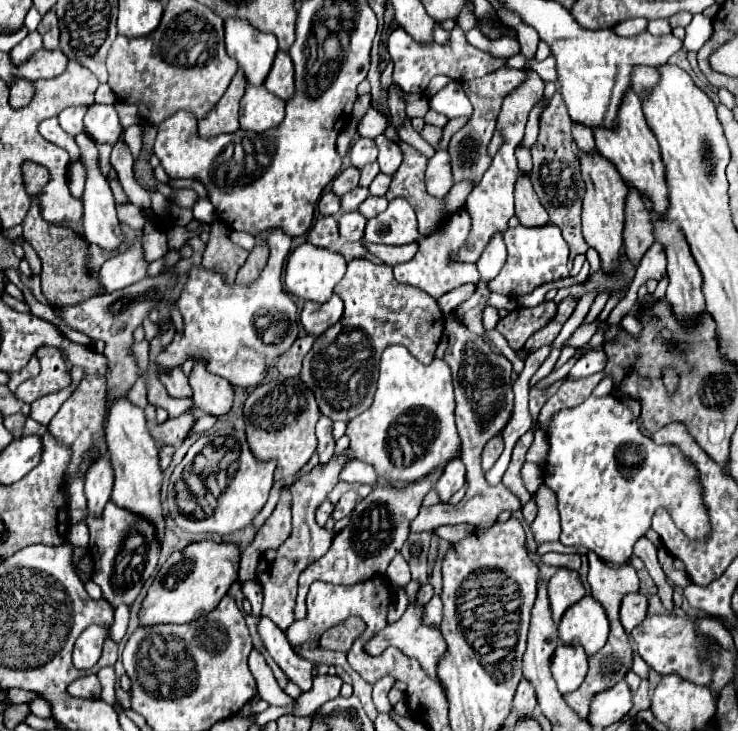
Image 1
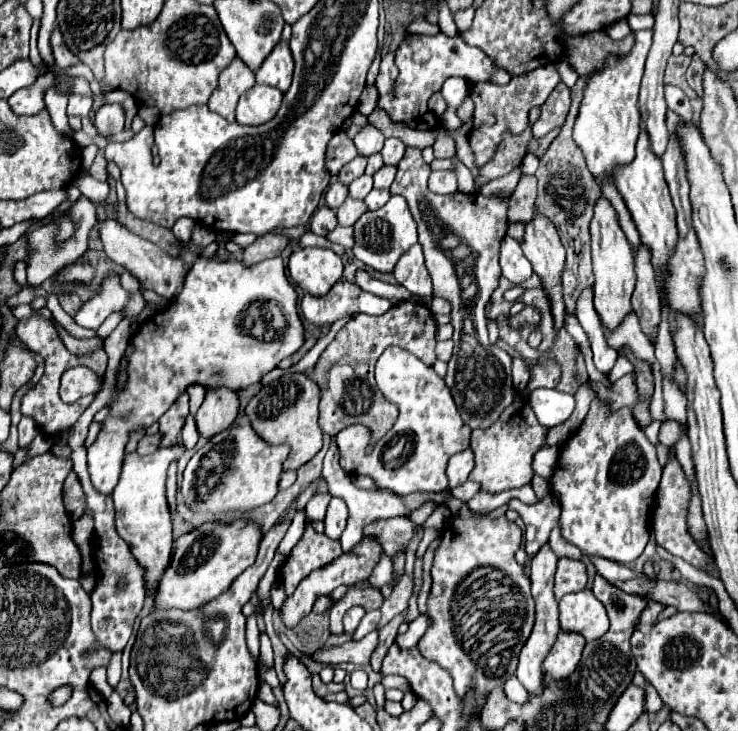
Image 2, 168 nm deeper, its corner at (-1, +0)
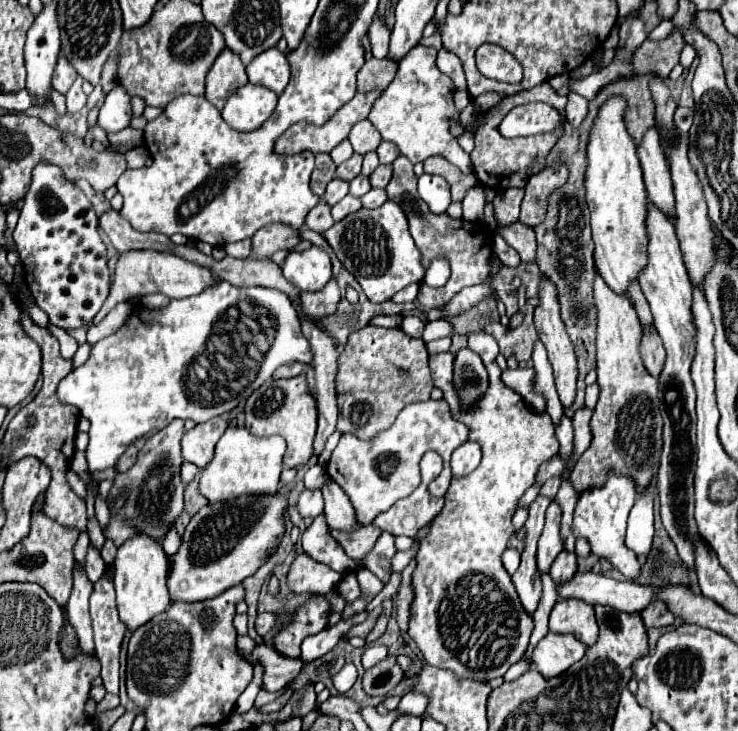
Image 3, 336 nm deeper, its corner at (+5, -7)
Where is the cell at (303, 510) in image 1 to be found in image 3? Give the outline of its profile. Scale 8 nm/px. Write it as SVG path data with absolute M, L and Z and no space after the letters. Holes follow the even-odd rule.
M308 554L296 556L288 570L288 590L292 594L328 594L340 582L342 574L310 558Z

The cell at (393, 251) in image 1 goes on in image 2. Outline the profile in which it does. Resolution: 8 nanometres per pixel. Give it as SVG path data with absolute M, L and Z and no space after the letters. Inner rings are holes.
M338 225L334 231L330 231L330 233L326 235L326 239L332 241L332 243L342 245L342 247L346 247L346 249L350 249L350 247L352 247L352 239L354 239L352 227L340 227L340 225Z

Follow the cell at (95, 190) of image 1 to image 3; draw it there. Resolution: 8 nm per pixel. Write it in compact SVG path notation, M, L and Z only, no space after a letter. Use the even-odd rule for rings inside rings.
M126 250L118 256L110 294L104 300L100 312L94 316L94 322L100 322L118 302L128 302L136 296L148 296L148 294L166 294L168 298L186 298L186 296L202 292L206 286L214 284L216 280L218 278L214 278L206 268L194 262L188 262L176 254L166 254L156 250Z

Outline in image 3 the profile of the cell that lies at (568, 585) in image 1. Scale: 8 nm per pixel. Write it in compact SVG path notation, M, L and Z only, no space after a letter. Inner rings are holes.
M562 550L556 556L556 560L554 560L552 568L550 568L550 576L552 576L556 588L570 582L574 578L574 574L576 574L576 554Z

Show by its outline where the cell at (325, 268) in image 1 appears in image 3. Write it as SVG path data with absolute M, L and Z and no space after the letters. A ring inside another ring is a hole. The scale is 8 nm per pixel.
M312 246L304 252L290 252L282 264L282 270L284 278L300 292L318 292L332 278L330 258L318 246Z

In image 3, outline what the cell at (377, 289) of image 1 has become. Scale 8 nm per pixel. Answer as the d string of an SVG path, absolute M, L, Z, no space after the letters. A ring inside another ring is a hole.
M366 326L354 330L348 336L348 342L338 350L338 432L350 432L356 438L368 442L380 432L388 430L406 404L430 398L430 390L434 384L430 378L424 340L410 338L402 328Z

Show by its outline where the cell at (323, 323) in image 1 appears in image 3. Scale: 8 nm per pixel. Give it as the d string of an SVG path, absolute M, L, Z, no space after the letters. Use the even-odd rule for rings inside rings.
M330 280L324 290L320 290L318 294L300 294L300 306L302 306L302 314L312 320L318 322L322 318L328 318L334 314L334 310L340 304L340 290L338 284L334 280Z

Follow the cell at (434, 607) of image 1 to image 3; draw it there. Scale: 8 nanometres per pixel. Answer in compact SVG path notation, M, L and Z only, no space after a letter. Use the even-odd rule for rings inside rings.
M376 644L376 646L366 648L366 650L364 650L364 656L362 656L364 668L370 668L370 666L374 666L376 662L380 662L380 660L384 658L384 654L388 654L386 650L388 650L388 648L384 648L382 644Z

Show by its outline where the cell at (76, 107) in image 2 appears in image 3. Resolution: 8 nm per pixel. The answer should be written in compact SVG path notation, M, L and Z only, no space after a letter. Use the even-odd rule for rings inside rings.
M78 76L66 94L66 106L68 106L68 112L74 114L74 112L80 112L84 108L84 104L86 104L86 94L82 90L82 78Z

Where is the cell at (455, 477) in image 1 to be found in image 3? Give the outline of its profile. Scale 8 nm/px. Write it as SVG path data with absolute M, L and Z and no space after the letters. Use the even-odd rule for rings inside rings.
M466 442L460 448L454 450L450 466L452 466L452 476L466 476L470 470L478 468L480 464L480 446L476 442Z

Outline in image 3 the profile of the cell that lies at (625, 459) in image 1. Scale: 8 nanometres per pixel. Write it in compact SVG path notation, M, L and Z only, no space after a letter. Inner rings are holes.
M608 472L606 484L602 488L588 488L588 490L580 492L580 498L578 498L578 504L574 510L574 522L572 522L574 538L586 538L592 548L592 554L596 554L598 558L604 558L606 562L610 562L616 570L620 570L628 578L636 578L642 568L636 560L636 554L624 544L626 520L628 520L630 508L634 506L636 496L638 496L638 486L636 486L634 478L616 474L616 472Z

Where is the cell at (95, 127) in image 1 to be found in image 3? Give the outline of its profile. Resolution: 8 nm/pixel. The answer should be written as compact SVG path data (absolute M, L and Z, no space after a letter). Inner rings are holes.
M114 86L110 94L106 96L104 106L100 108L98 114L98 126L106 132L120 132L130 124L132 118L132 106L130 106L130 96L122 92L122 86Z

